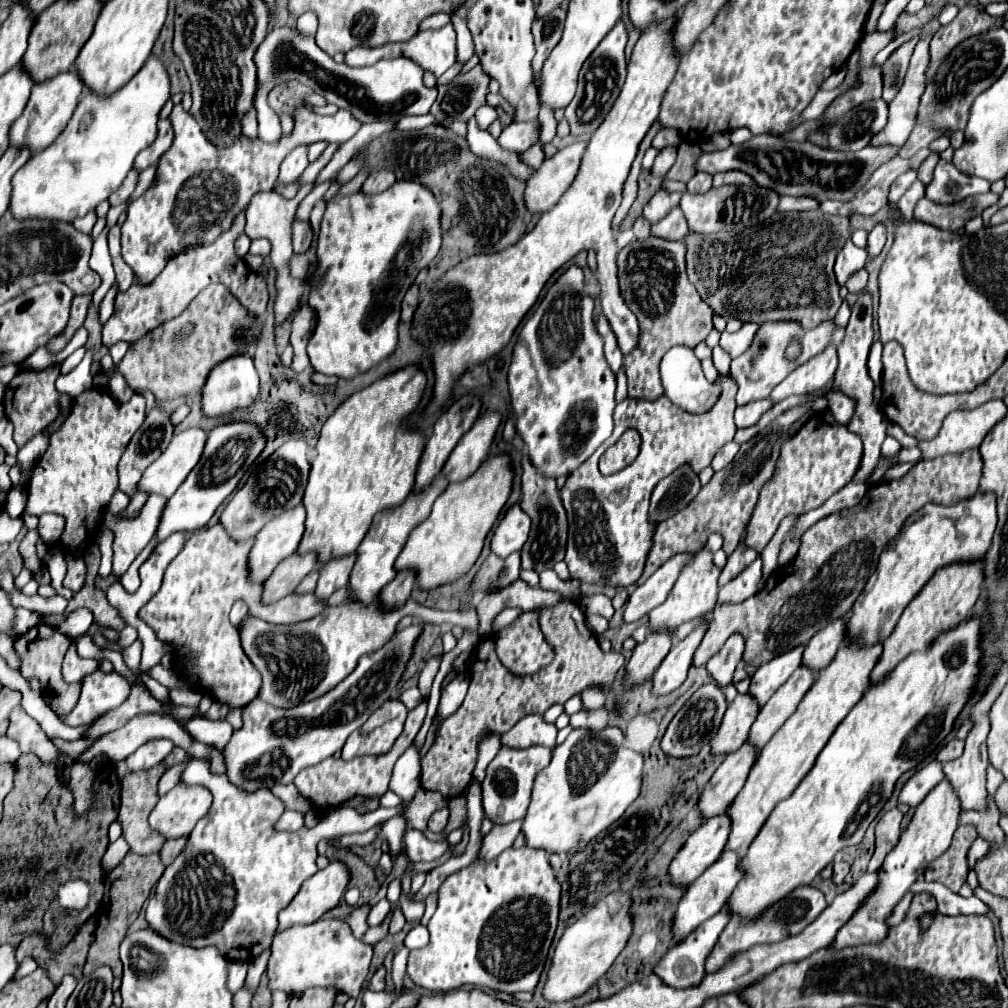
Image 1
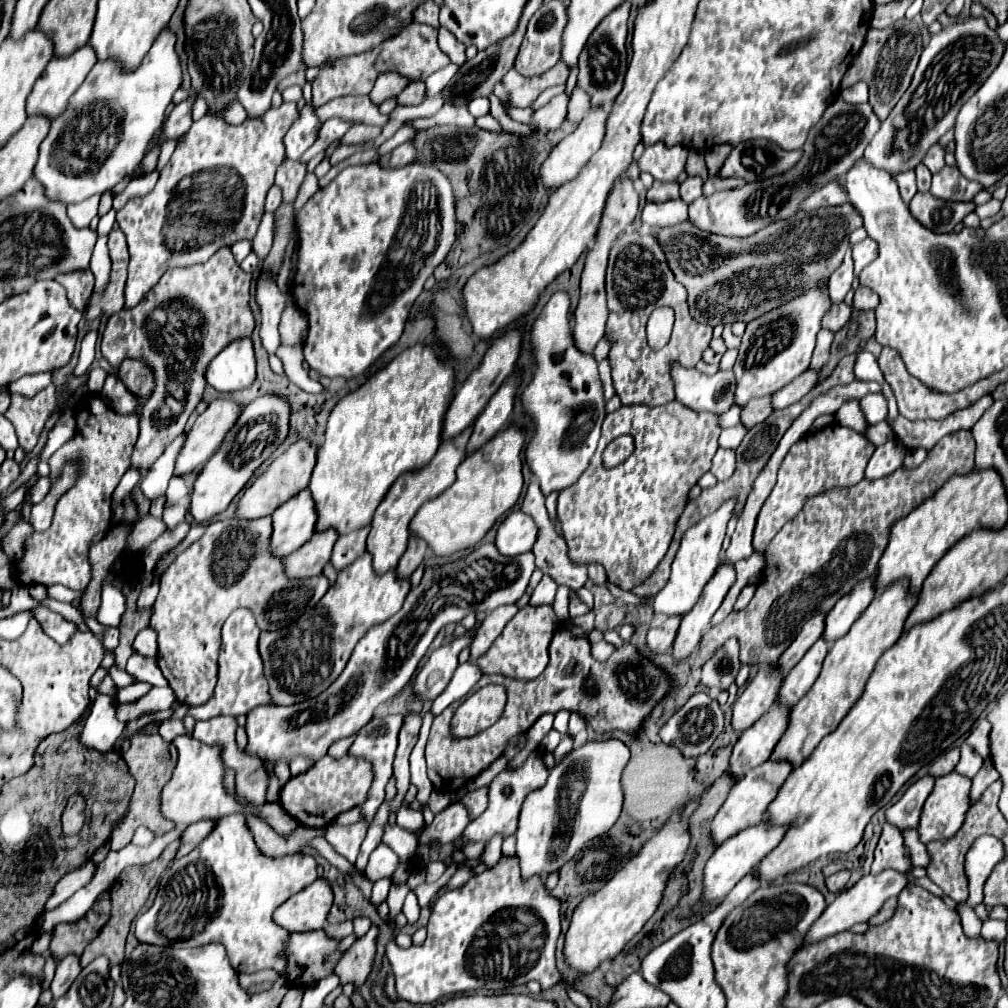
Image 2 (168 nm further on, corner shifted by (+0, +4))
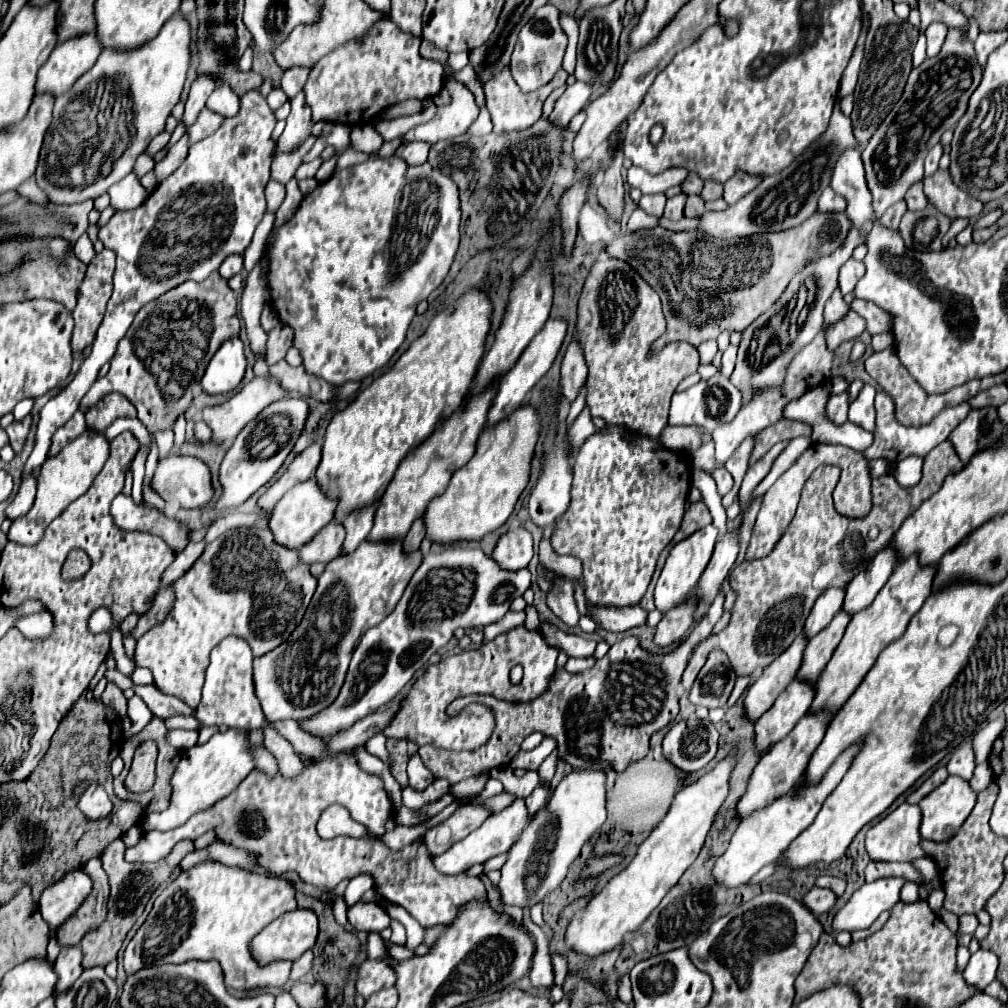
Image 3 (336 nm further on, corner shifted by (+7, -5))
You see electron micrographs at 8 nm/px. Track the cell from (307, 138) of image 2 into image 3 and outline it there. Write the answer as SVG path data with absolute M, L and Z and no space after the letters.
M300 90L290 100L290 104L292 104L292 110L290 110L290 116L286 118L284 134L276 142L276 152L278 154L296 150L310 136L310 130L312 130L312 120L310 120L312 112L310 112L310 108L304 102L304 92Z

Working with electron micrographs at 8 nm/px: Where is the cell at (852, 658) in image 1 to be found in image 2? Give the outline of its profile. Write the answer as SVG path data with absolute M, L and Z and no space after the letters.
M905 581L885 587L881 593L875 595L875 599L863 611L863 615L853 623L849 633L833 643L833 647L829 649L829 653L823 661L823 669L821 669L817 681L813 683L809 693L791 709L787 729L781 735L779 743L775 745L769 761L773 761L773 763L783 761L795 769L813 753L813 749L821 743L821 739L825 735L829 735L831 731L837 729L841 719L849 713L849 709L855 705L855 701L863 695L865 685L867 685L877 661L881 659L881 655L891 645L895 645L903 633L905 619L917 601L915 597L907 597L905 591L907 591Z

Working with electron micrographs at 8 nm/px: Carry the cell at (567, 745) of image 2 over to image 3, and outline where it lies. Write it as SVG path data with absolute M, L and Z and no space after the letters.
M538 786L528 798L526 798L526 806L528 806L528 818L534 818L534 814L538 812L538 810L542 810L544 806L546 806L546 798L548 798L548 792L550 792L550 788L546 786Z

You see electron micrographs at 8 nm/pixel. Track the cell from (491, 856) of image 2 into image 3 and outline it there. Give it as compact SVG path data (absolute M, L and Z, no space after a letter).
M524 908L524 926L530 930L530 934L534 936L534 944L536 944L536 954L532 960L532 972L530 972L530 982L534 986L550 986L552 984L552 966L550 966L550 950L548 950L548 940L542 932L542 928L538 928L530 918L530 909Z

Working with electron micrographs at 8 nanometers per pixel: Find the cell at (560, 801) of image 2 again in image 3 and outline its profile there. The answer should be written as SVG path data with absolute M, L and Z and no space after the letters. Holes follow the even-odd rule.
M574 770L554 790L546 808L542 808L526 826L520 840L508 852L508 862L502 868L498 882L502 902L518 908L532 908L542 898L558 888L568 866L580 856L582 846L606 820L606 774L602 770ZM536 876L538 886L524 890L526 878Z

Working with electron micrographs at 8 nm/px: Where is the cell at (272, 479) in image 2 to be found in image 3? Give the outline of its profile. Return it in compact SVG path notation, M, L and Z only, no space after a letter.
M320 442L308 446L302 454L298 454L294 458L294 462L286 468L286 472L258 500L258 508L272 510L274 504L284 496L284 492L288 492L292 486L312 478L316 468L318 468L318 464L320 464L320 454L322 454L322 444Z

